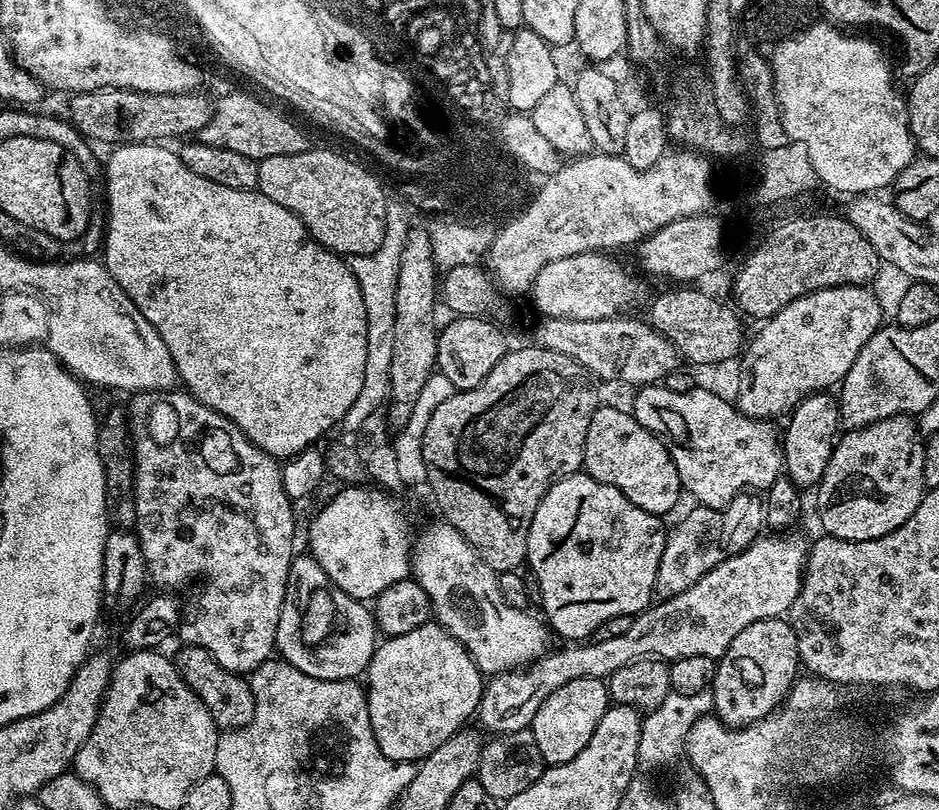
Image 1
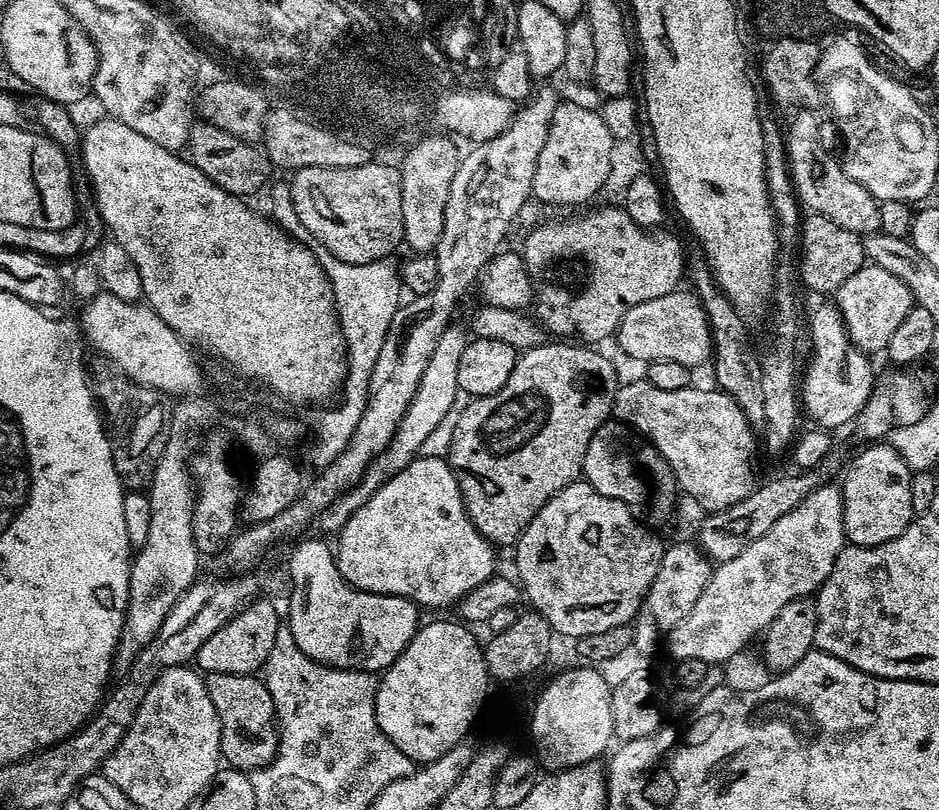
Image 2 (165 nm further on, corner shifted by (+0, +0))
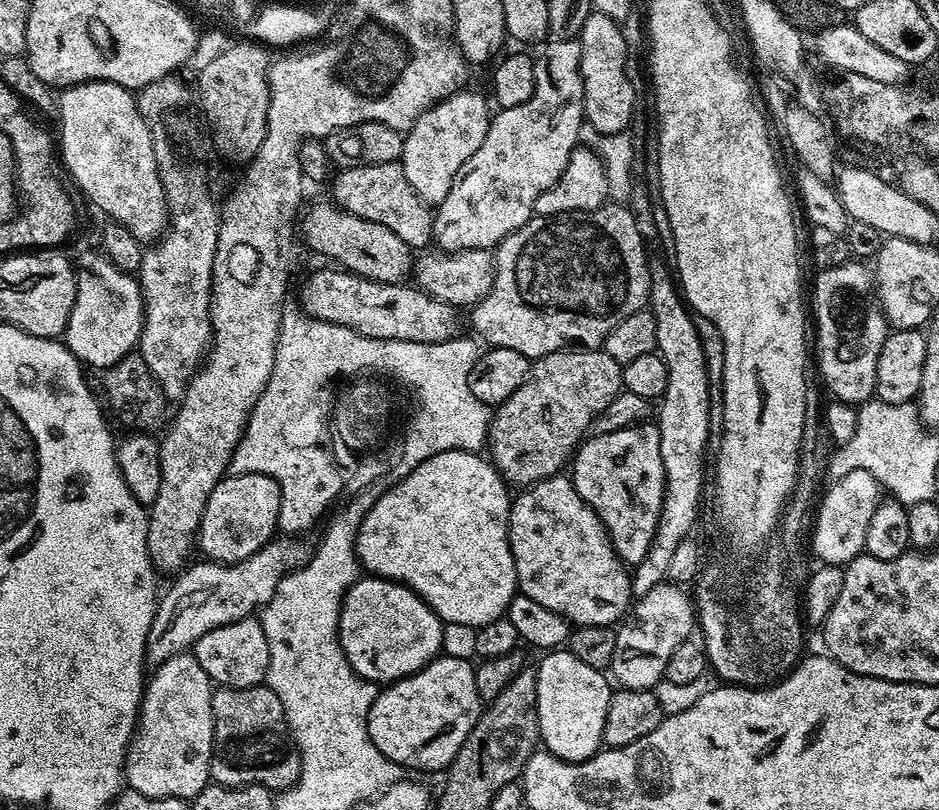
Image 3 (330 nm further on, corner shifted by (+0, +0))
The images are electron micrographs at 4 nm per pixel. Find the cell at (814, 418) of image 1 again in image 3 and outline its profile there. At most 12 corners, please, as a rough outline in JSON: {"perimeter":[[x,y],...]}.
{"perimeter":[[864,262],[817,271],[823,387],[876,394],[890,325]]}

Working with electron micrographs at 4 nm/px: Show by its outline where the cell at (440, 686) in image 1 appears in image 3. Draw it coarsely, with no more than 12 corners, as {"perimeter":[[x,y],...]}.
{"perimeter":[[441,654],[377,691],[372,744],[443,773],[481,711],[473,661]]}

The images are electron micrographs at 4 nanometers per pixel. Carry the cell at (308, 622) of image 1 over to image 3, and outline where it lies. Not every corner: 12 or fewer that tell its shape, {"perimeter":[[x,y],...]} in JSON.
{"perimeter":[[371,579],[370,680],[387,686],[441,655],[445,625],[414,590]]}

